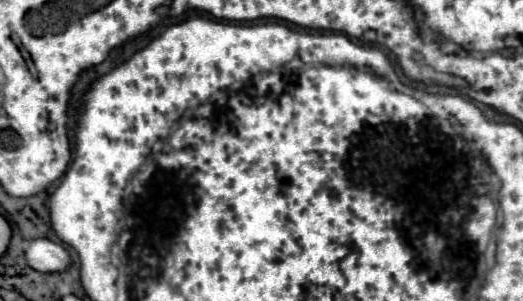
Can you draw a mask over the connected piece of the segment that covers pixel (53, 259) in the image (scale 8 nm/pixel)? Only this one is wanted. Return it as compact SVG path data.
M48 238L32 240L30 246L26 246L26 260L34 270L42 274L66 272L72 266L70 254L60 244Z

